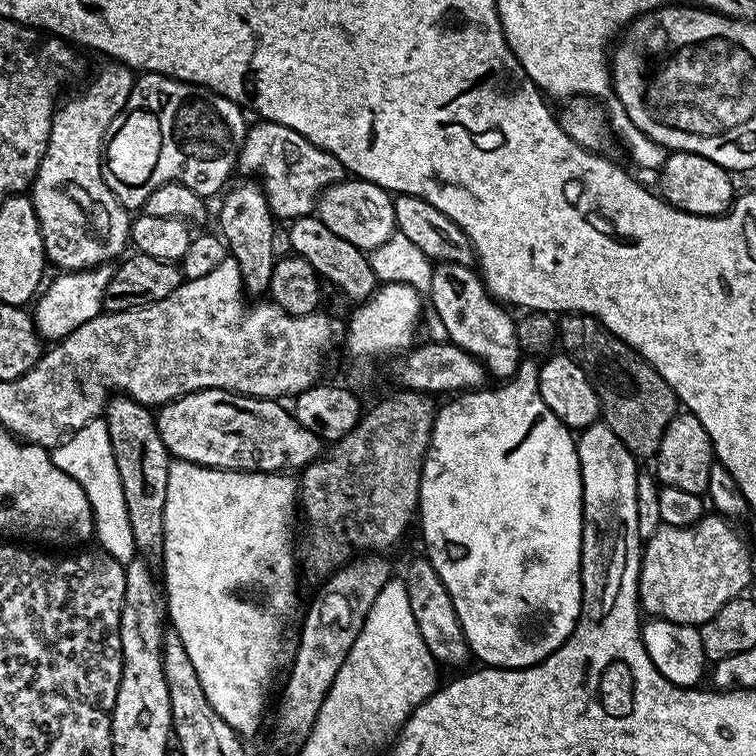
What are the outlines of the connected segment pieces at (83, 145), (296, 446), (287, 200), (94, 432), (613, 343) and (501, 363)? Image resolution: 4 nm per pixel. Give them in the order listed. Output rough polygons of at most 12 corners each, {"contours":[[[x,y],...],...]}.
{"contours":[[[105,68],[53,112],[30,199],[47,263],[123,257],[130,212],[104,132],[134,72]],[[224,388],[159,405],[169,457],[302,470],[325,451],[276,398]],[[260,120],[239,171],[264,175],[277,221],[316,211],[342,162],[298,130]],[[94,419],[51,449],[92,507],[99,547],[137,559],[108,426]],[[583,314],[558,344],[594,386],[602,422],[655,457],[674,390],[631,346]],[[437,263],[431,311],[504,382],[520,371],[513,313],[475,267]]]}

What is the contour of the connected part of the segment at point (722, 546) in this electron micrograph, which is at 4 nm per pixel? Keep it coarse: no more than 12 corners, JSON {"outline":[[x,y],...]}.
{"outline":[[719,514],[643,541],[640,607],[699,626],[753,583]]}

